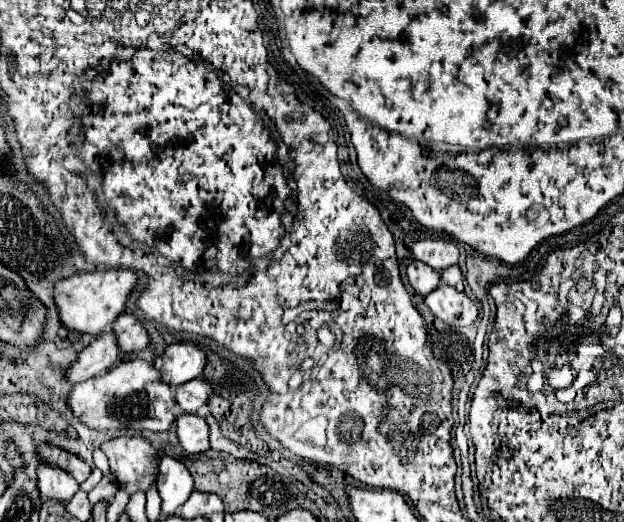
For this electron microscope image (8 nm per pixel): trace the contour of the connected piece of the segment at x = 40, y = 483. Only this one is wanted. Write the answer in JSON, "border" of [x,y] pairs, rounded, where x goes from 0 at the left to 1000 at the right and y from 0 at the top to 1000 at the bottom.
{"border":[[[56,889],[56,897],[59,897],[59,935],[69,958],[98,958],[107,966],[127,939],[127,927],[107,904],[75,889]]]}

